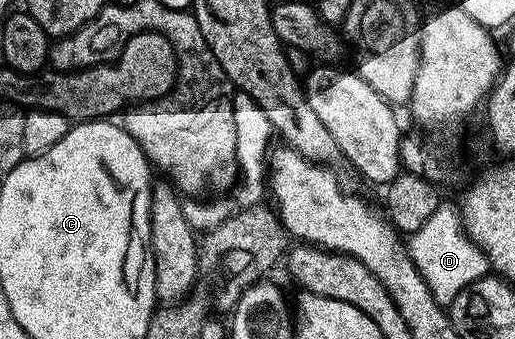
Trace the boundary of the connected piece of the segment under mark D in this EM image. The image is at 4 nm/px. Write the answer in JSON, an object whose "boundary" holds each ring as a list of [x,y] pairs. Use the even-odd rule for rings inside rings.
{"boundary":[[[440,205],[417,229],[409,239],[411,259],[429,285],[433,297],[441,304],[449,305],[473,281],[483,278],[488,274],[489,264],[485,253],[467,235],[467,228],[463,225],[463,217],[458,206],[447,207]]]}

